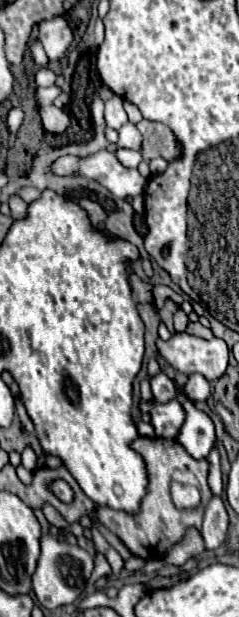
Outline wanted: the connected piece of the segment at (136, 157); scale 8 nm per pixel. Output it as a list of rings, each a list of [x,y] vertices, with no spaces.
[[[119,148],[119,150],[115,152],[115,156],[117,156],[117,160],[119,160],[123,166],[127,166],[127,168],[137,168],[139,162],[141,162],[141,154],[135,152],[135,150],[123,150],[123,148]]]

